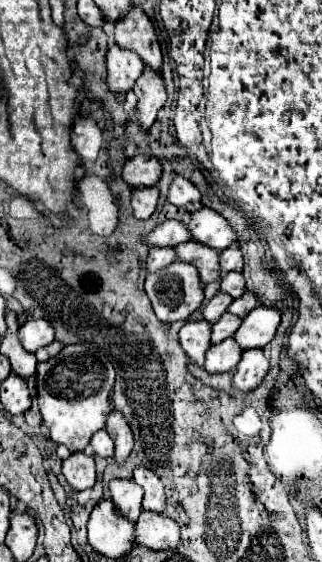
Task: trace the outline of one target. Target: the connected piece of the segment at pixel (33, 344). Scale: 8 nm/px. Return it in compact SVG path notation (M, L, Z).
M32 319L18 329L18 337L26 351L36 353L40 347L46 347L54 341L54 327L46 319Z

